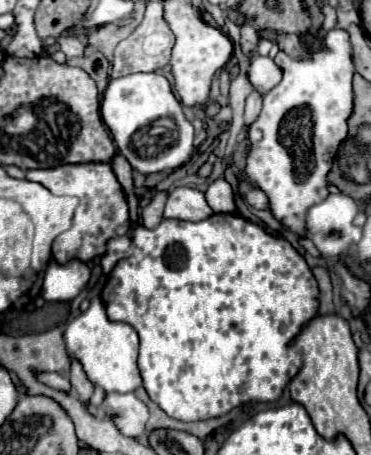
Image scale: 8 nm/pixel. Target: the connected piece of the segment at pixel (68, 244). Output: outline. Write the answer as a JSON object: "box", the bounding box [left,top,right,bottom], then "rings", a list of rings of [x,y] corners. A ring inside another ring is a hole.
{"box":[25,163,131,263],"rings":[[[85,163],[85,165],[65,165],[55,169],[33,169],[25,173],[27,181],[41,183],[53,195],[73,195],[79,199],[69,231],[61,233],[53,241],[53,259],[65,263],[65,259],[93,259],[105,253],[105,245],[115,235],[125,235],[131,227],[129,207],[123,197],[121,185],[107,163]]]}

